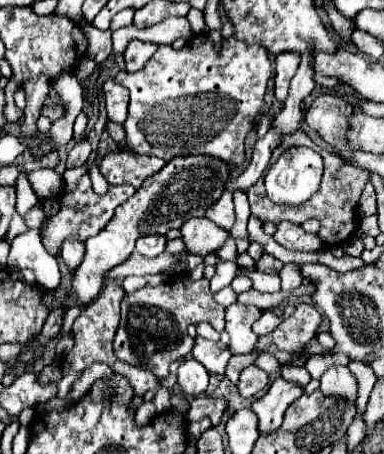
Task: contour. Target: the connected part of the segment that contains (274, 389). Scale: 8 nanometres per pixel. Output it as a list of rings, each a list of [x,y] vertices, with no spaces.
[[[278,376],[272,382],[272,386],[268,388],[268,392],[262,398],[258,398],[256,402],[252,402],[252,410],[256,412],[256,416],[260,420],[260,426],[258,426],[260,432],[268,434],[270,430],[278,430],[286,408],[290,406],[290,402],[300,398],[302,392],[304,392],[304,388],[300,384]]]

